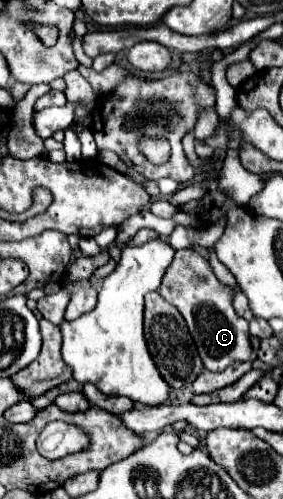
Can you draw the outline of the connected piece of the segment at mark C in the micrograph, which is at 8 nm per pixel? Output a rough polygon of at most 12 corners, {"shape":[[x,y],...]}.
{"shape":[[195,250],[159,294],[185,318],[207,370],[253,362],[249,322]]}

